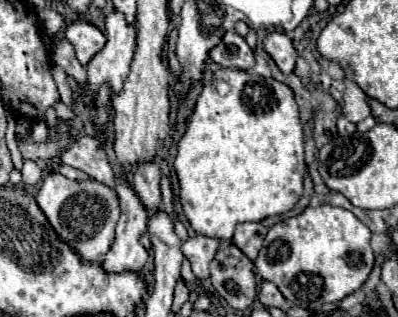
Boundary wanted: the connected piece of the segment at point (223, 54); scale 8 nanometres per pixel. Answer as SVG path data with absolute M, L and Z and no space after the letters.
M226 33L224 41L210 51L210 59L222 67L250 69L254 67L254 53L238 33Z

